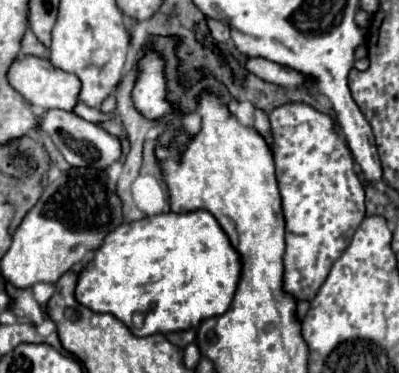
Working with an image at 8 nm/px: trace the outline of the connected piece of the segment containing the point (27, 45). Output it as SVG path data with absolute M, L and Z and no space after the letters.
M26 28L26 34L24 34L24 38L22 38L20 52L22 52L22 54L32 54L32 56L46 58L46 48L36 40L36 36L32 34L30 28Z

